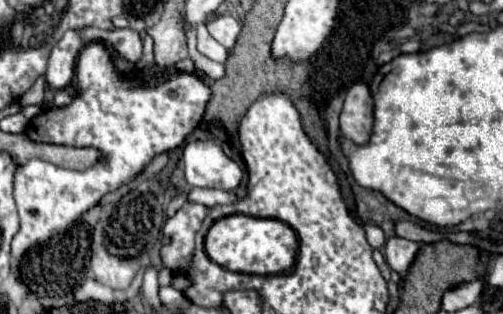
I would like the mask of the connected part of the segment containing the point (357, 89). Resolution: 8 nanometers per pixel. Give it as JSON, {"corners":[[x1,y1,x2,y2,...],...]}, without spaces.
{"corners":[[365,84,349,88,341,112,341,130,355,144,367,144,373,124,373,98]]}

